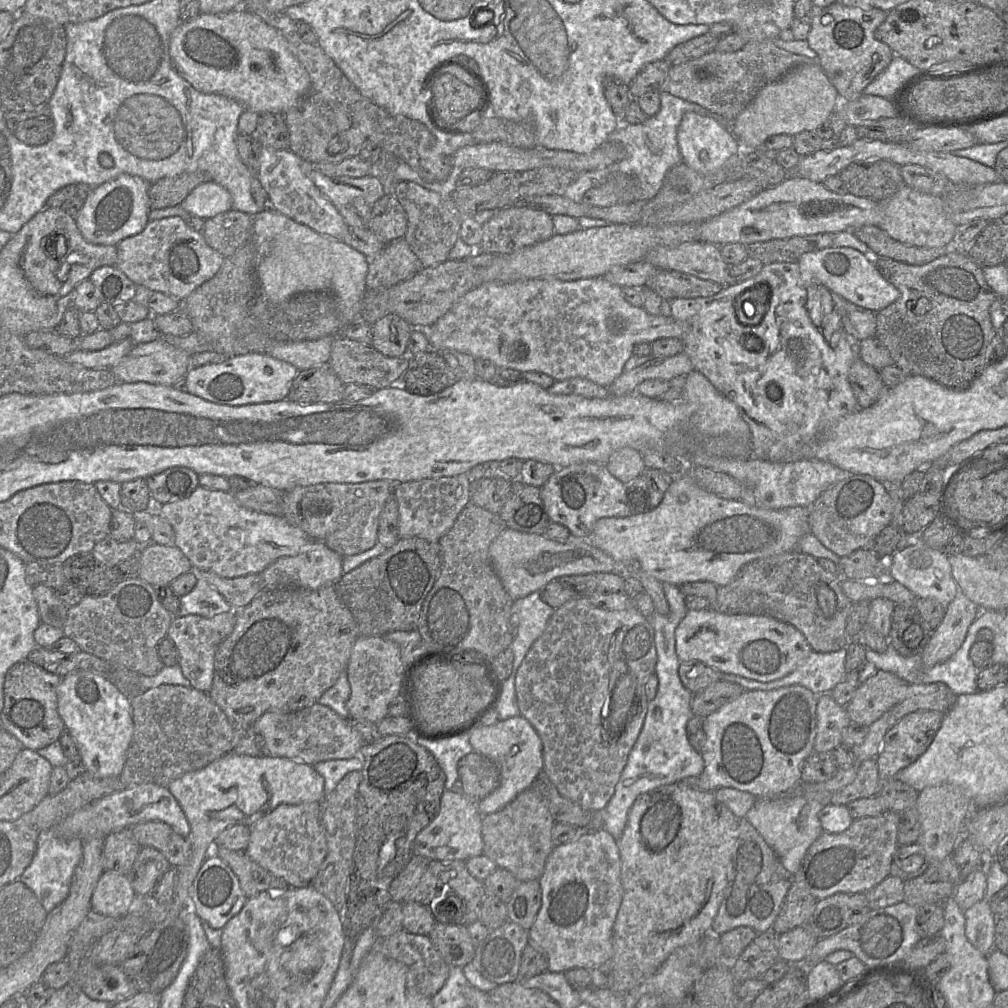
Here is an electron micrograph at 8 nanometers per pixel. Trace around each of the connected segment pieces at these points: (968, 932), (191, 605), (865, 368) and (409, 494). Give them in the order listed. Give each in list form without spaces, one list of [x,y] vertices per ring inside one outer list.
[[[985,898],[964,911],[965,935],[968,941],[982,954],[988,955],[994,949],[994,935],[997,917]]]
[[[199,579],[193,589],[180,597],[180,606],[175,616],[190,614],[207,618],[233,610],[225,598],[206,580]]]
[[[860,358],[852,364],[848,379],[855,398],[862,409],[873,405],[886,389],[879,372]]]
[[[461,474],[452,477],[394,483],[393,495],[398,502],[400,539],[418,537],[428,541],[439,542],[439,540],[453,527],[462,510],[470,503],[470,486],[472,481],[469,474]]]

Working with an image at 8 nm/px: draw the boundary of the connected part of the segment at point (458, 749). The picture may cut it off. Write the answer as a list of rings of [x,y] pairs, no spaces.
[[[466,733],[463,735],[439,740],[439,741],[429,741],[421,738],[414,737],[413,735],[409,734],[411,737],[414,738],[414,741],[419,744],[420,746],[424,747],[427,751],[429,751],[436,761],[438,762],[439,766],[443,770],[446,776],[445,781],[445,790],[453,790],[453,791],[461,791],[461,782],[458,778],[458,763],[460,759],[467,754],[473,751],[473,748],[469,742],[470,734]]]

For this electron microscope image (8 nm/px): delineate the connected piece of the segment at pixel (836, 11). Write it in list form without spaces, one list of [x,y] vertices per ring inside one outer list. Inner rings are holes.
[[[837,2],[811,13],[811,28],[806,42],[816,53],[814,63],[819,64],[831,84],[837,90],[840,101],[853,101],[863,94],[863,90],[890,64],[894,57],[891,48],[875,38],[875,31],[885,21],[888,12],[880,9],[862,10],[847,7]]]

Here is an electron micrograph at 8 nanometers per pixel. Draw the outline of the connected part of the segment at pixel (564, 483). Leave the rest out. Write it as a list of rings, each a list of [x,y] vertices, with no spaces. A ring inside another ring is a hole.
[[[585,462],[557,468],[541,487],[541,498],[551,522],[567,527],[573,538],[588,539],[601,518],[627,517],[632,513],[627,486],[615,478],[606,464]]]

